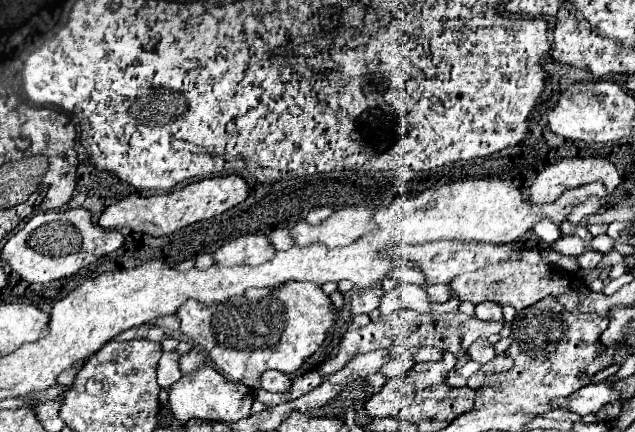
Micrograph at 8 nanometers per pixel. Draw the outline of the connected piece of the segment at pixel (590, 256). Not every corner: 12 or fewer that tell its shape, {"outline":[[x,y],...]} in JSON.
{"outline":[[586,250],[578,256],[584,270],[596,268],[602,254]]}

